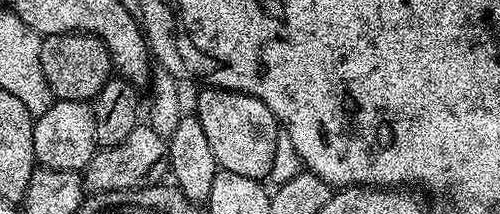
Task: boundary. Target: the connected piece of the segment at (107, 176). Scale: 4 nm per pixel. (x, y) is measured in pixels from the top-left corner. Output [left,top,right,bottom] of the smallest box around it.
[83,125,168,192]

